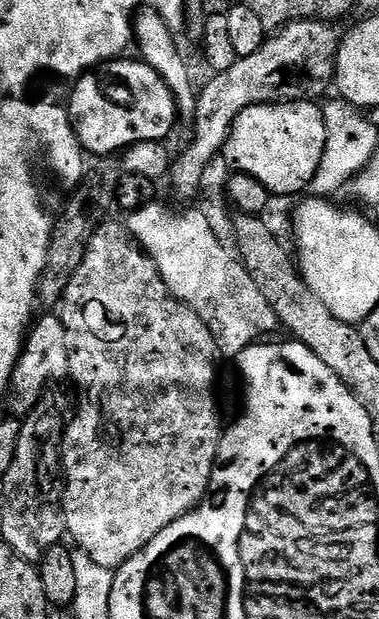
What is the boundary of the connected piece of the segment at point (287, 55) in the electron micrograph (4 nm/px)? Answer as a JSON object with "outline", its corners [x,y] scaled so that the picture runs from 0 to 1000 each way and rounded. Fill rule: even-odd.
{"outline":[[[799,31],[789,37],[763,37],[734,53],[718,55],[712,61],[707,61],[704,68],[689,73],[689,79],[678,79],[678,86],[657,86],[657,92],[646,92],[644,95],[633,94],[625,100],[620,100],[620,103],[612,105],[607,111],[594,111],[591,115],[559,120],[554,123],[559,128],[551,129],[549,134],[538,137],[538,141],[530,141],[530,145],[520,153],[520,165],[515,168],[515,189],[509,194],[509,204],[515,204],[515,220],[507,221],[504,233],[499,233],[496,237],[485,241],[483,252],[478,252],[475,257],[470,252],[470,255],[459,258],[456,268],[446,278],[446,291],[451,289],[454,299],[462,300],[464,305],[472,307],[488,320],[504,321],[515,313],[522,312],[525,300],[530,300],[536,296],[536,281],[544,279],[546,268],[551,268],[554,263],[575,254],[575,250],[580,255],[583,246],[591,242],[599,221],[609,215],[609,204],[625,195],[625,189],[646,176],[675,173],[691,166],[805,166],[813,163],[842,163],[850,162],[847,157],[860,150],[863,145],[876,145],[884,131],[884,100],[894,90],[894,71],[900,68],[897,52],[884,52],[884,47],[887,45],[876,42],[876,39],[844,37],[836,31]]]}

